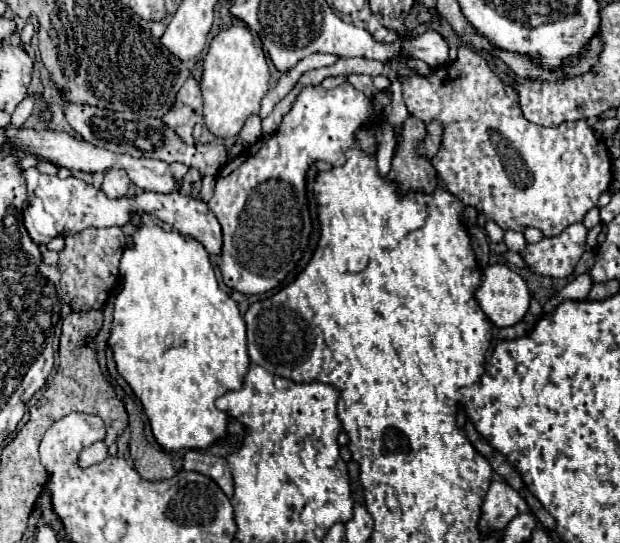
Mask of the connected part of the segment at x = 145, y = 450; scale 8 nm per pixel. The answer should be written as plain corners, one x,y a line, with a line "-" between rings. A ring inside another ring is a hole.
138,407
128,409
128,415
130,415
130,429
132,429
130,457
134,461
136,471
148,481
164,481
176,475
182,467
182,455
174,451
168,453
160,447
152,447
146,441
142,415

